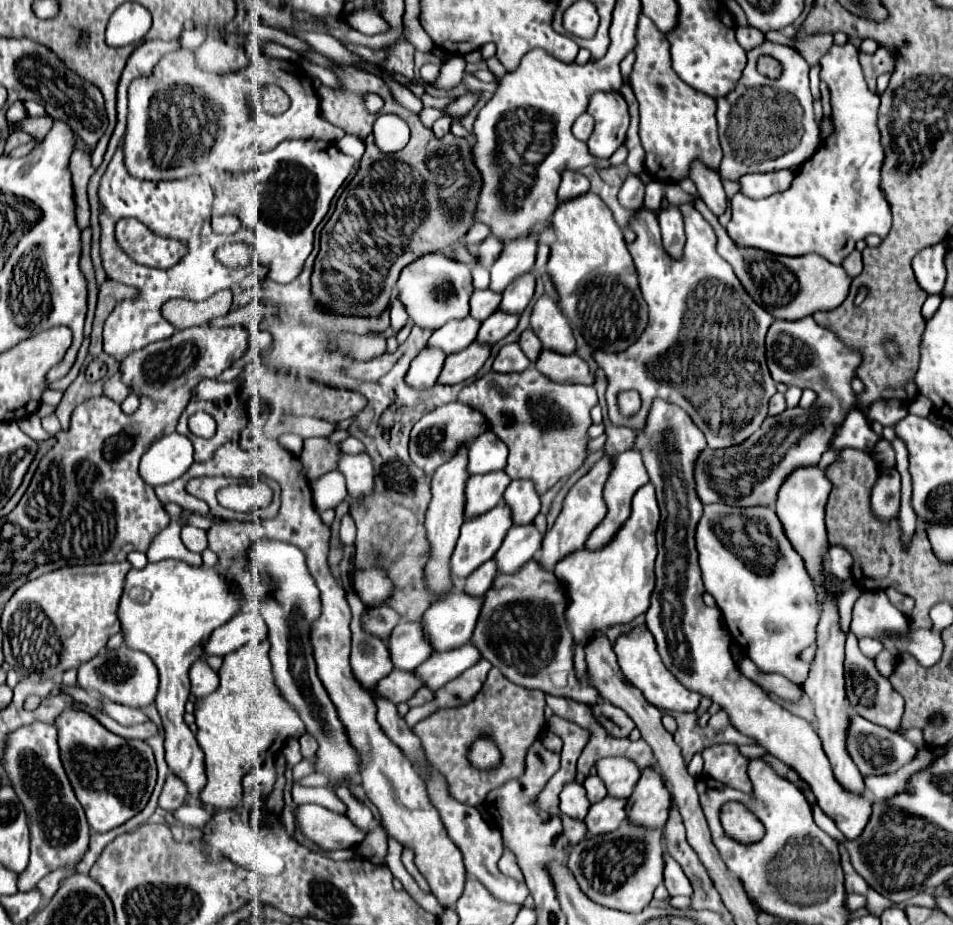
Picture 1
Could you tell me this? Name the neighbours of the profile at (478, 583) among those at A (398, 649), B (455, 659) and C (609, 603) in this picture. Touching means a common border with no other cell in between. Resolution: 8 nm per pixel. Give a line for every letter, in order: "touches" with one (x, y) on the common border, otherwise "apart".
A: apart
B: apart
C: apart

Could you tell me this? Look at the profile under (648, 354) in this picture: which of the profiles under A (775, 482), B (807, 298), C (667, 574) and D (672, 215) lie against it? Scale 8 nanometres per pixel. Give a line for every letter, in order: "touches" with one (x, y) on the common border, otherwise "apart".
A: touches (765, 352)
B: touches (730, 264)
C: touches (682, 410)
D: touches (662, 240)

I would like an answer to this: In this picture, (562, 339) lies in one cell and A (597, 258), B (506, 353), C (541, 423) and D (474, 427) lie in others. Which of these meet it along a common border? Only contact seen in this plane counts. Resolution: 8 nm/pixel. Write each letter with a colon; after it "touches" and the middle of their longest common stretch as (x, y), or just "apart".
A: touches (565, 316)
B: apart
C: apart
D: apart

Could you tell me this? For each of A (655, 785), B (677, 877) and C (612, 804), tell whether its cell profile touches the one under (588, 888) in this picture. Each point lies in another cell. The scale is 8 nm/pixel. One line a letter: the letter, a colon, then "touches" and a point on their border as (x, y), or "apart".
A: touches (642, 827)
B: touches (663, 865)
C: touches (607, 832)

